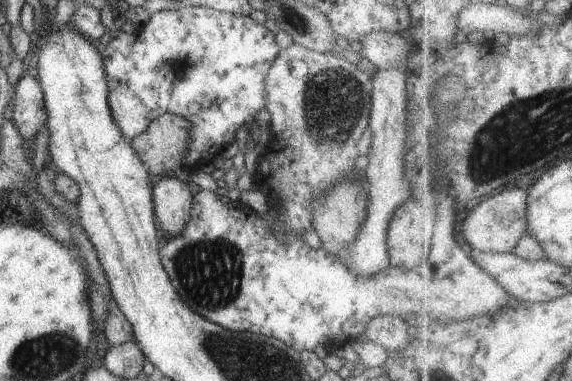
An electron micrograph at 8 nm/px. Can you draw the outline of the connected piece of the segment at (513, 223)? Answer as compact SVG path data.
M525 189L505 190L488 197L472 211L470 209L463 227L462 240L465 245L484 252L514 252L525 233L528 233L529 194Z

